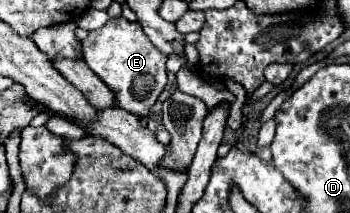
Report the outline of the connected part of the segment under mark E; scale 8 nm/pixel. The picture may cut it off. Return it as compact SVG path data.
M124 17L110 19L104 27L92 31L84 41L84 61L88 67L108 85L114 93L116 107L134 113L140 119L152 115L152 105L158 101L166 79L166 57L144 35L138 23L130 23Z

